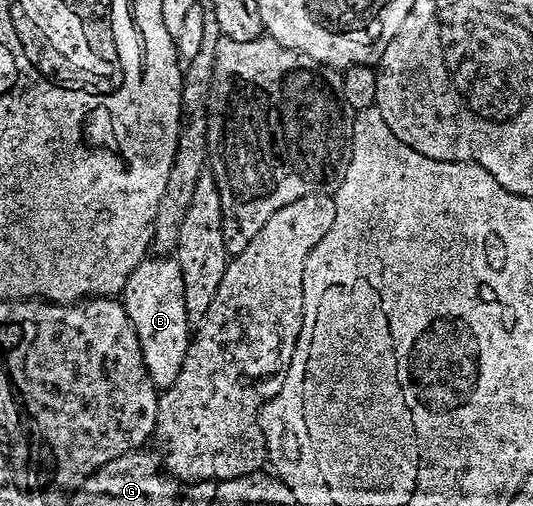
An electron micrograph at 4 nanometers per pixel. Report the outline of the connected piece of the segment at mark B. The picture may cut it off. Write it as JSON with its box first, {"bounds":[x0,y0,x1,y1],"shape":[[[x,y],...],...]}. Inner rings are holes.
{"bounds":[120,257,192,389],"shape":[[[147,257],[132,269],[120,302],[136,329],[148,377],[159,389],[171,387],[180,377],[184,357],[190,348],[192,324],[184,309],[184,277],[174,257]]]}

